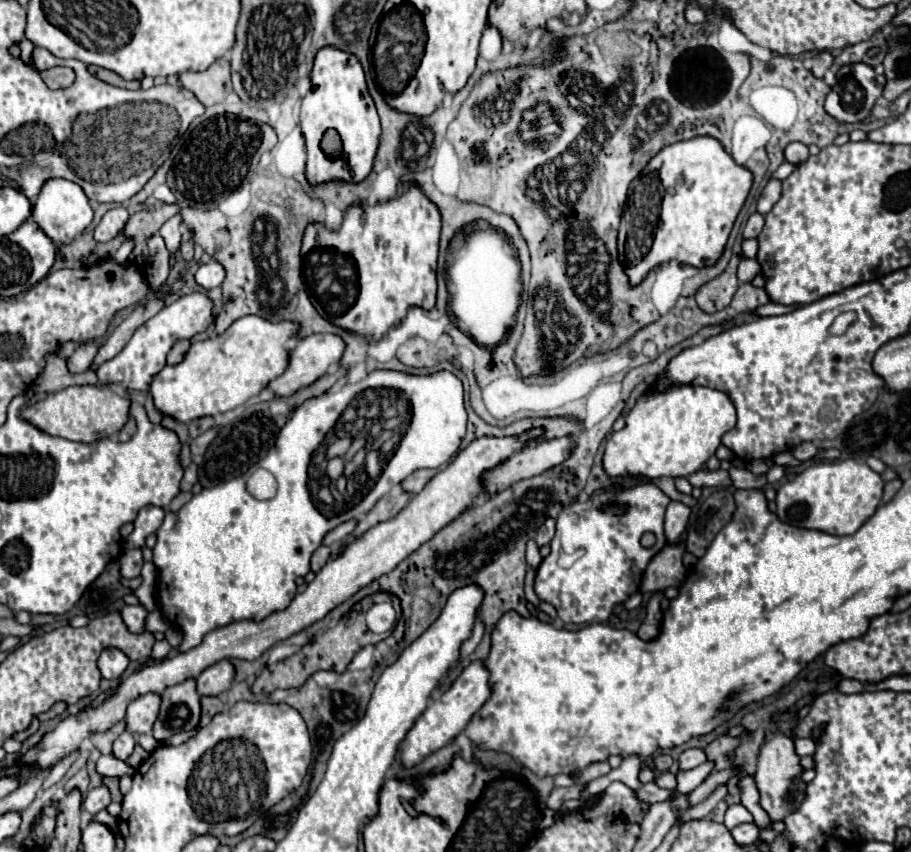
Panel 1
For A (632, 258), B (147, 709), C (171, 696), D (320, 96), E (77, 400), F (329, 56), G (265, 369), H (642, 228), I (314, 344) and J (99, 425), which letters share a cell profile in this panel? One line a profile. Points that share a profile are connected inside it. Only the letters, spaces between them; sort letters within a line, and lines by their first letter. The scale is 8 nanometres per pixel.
A H
B
C
D F
E J
G
I

